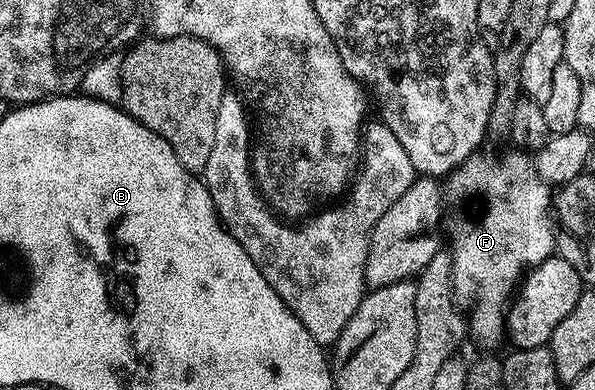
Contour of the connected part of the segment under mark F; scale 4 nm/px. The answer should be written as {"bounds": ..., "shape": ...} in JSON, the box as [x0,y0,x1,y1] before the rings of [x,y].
{"bounds":[446,149,556,353],"shape":[[[512,149],[508,156],[501,163],[491,163],[488,159],[483,159],[480,153],[475,153],[469,156],[464,163],[460,164],[454,171],[447,176],[446,195],[452,199],[473,199],[476,204],[472,207],[472,212],[461,221],[456,227],[456,232],[452,235],[452,247],[450,246],[450,254],[452,257],[452,290],[455,298],[459,300],[465,308],[472,307],[472,316],[469,314],[466,319],[466,327],[476,338],[476,343],[480,347],[485,347],[484,351],[488,353],[495,352],[495,347],[500,342],[505,342],[506,339],[506,312],[510,300],[513,298],[514,292],[517,290],[518,284],[523,280],[525,274],[538,266],[542,261],[553,258],[556,247],[556,227],[552,224],[552,215],[548,210],[552,207],[552,195],[549,184],[545,183],[539,173],[536,171],[536,161],[531,154],[525,153],[523,150]]]}

